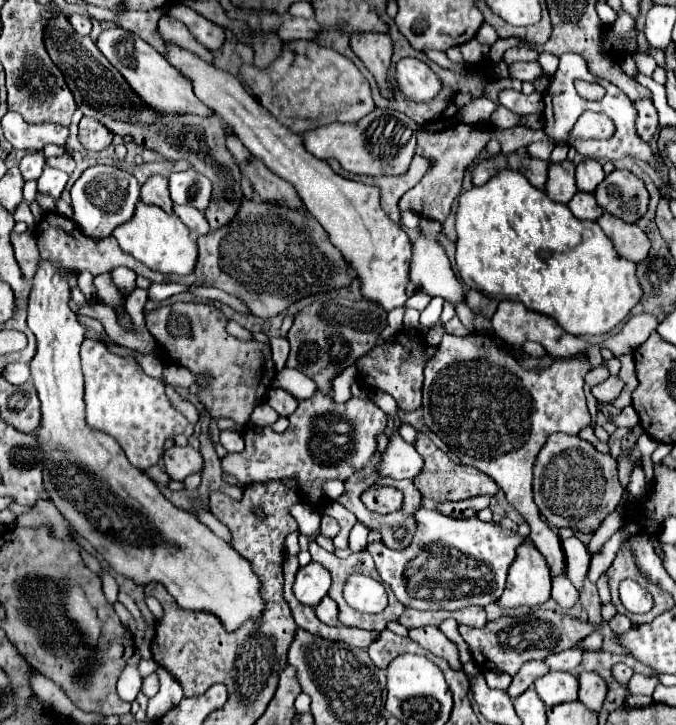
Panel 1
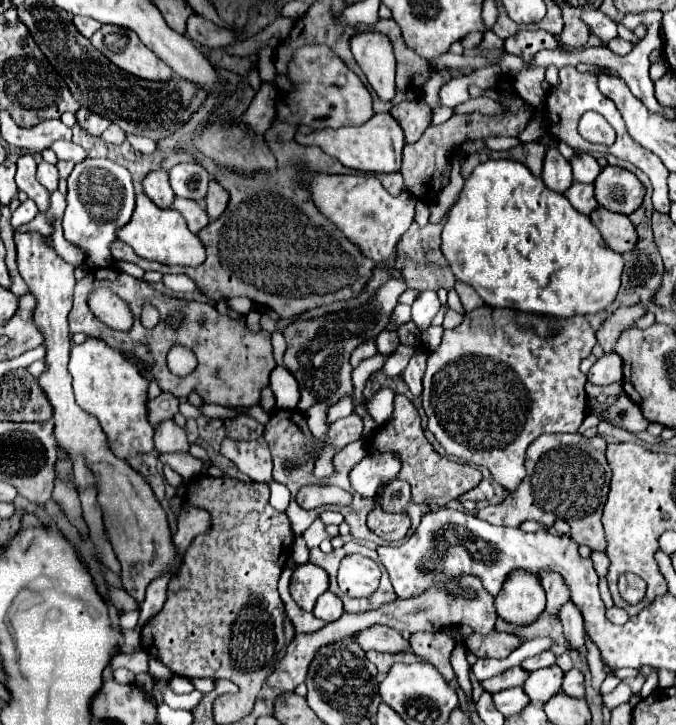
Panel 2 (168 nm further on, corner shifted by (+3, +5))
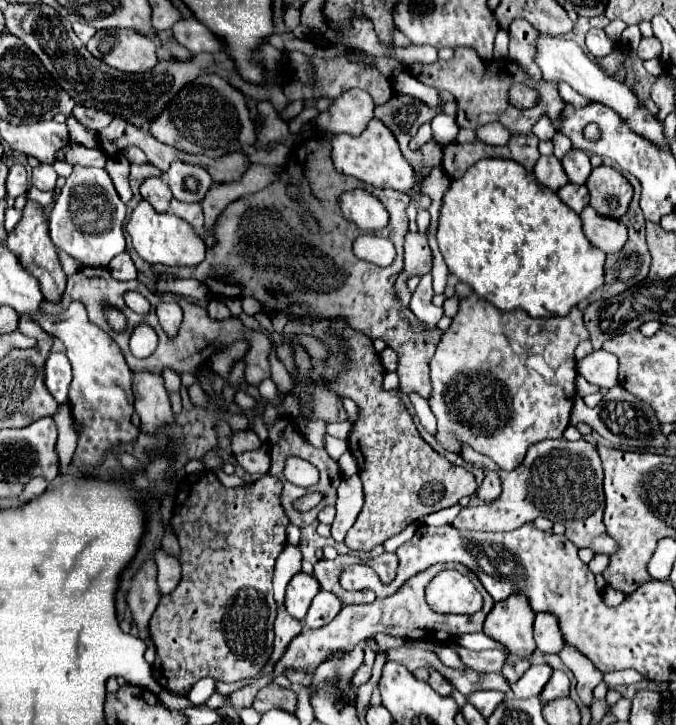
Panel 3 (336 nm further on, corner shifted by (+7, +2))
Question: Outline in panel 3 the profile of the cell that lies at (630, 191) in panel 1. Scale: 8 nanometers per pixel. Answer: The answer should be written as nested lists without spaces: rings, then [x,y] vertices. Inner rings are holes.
[[[596,167],[592,169],[586,187],[590,191],[590,205],[604,217],[620,219],[630,205],[632,185],[612,167]]]

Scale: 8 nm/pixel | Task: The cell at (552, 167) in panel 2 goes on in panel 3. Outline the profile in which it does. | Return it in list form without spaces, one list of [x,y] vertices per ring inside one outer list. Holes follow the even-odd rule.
[[[542,155],[534,167],[534,175],[542,185],[550,187],[552,191],[558,191],[558,187],[568,183],[568,177],[562,171],[562,165],[554,155],[550,155],[550,157]]]

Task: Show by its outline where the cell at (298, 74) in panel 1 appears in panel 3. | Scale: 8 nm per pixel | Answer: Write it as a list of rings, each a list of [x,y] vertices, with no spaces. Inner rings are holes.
[[[352,89],[334,99],[332,107],[316,117],[316,125],[328,133],[360,135],[374,117],[374,101],[362,89]]]

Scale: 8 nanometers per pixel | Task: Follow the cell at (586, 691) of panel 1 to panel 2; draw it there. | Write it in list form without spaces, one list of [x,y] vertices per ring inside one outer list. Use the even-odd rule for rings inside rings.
[[[572,668],[564,674],[562,692],[572,698],[584,698],[584,674],[578,668]]]

